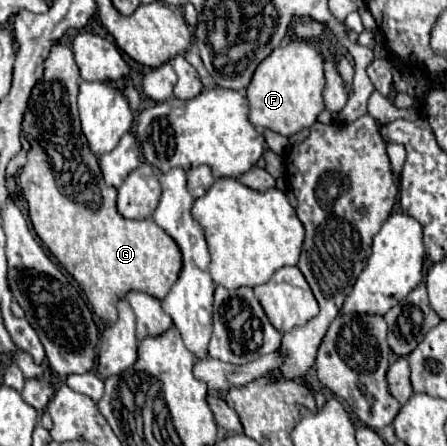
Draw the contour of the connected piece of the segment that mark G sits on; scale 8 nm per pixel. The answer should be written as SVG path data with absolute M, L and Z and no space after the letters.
M55 45L45 63L45 73L31 91L29 109L23 115L21 131L31 143L27 151L27 163L19 173L19 187L27 199L31 223L43 245L57 257L57 261L71 273L71 277L83 287L93 312L103 321L113 323L117 319L117 299L129 291L143 291L157 299L163 299L173 287L181 271L181 255L177 243L149 219L131 221L119 215L115 207L117 189L105 185L99 159L89 149L89 143L81 131L77 113L77 91L79 91L79 71L75 71L75 61L71 49L65 45Z

